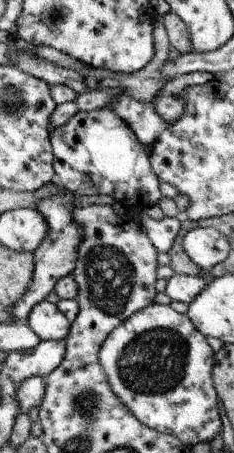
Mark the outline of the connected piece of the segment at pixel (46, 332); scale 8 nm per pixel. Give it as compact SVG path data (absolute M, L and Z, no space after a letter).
M42 301L37 304L27 318L30 329L44 341L61 341L69 336L72 323L57 305L50 301Z

